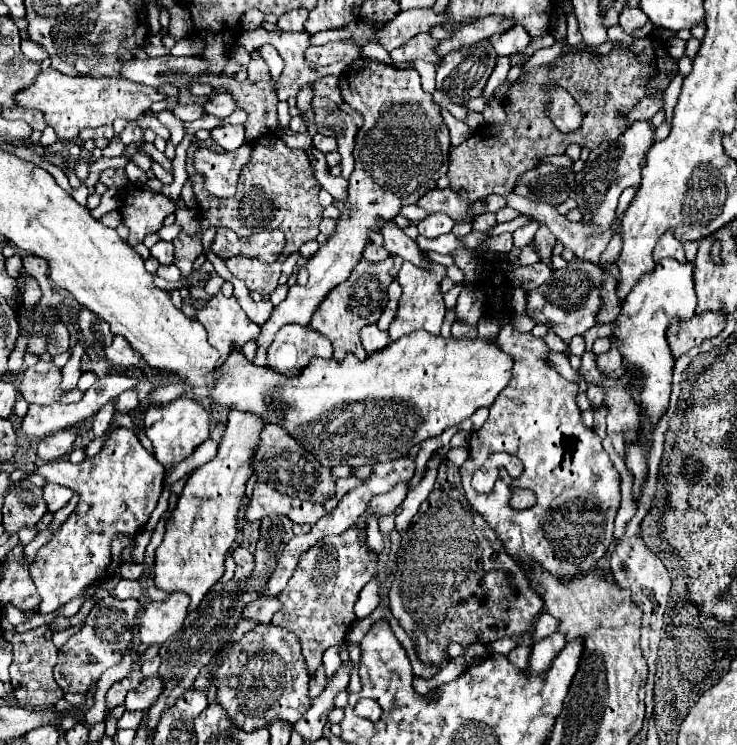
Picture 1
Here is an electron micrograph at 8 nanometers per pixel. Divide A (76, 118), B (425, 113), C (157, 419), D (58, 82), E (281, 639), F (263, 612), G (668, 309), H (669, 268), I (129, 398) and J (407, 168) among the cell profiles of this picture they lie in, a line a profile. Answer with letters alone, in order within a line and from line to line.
A D
B J
C
E
F
G H
I

